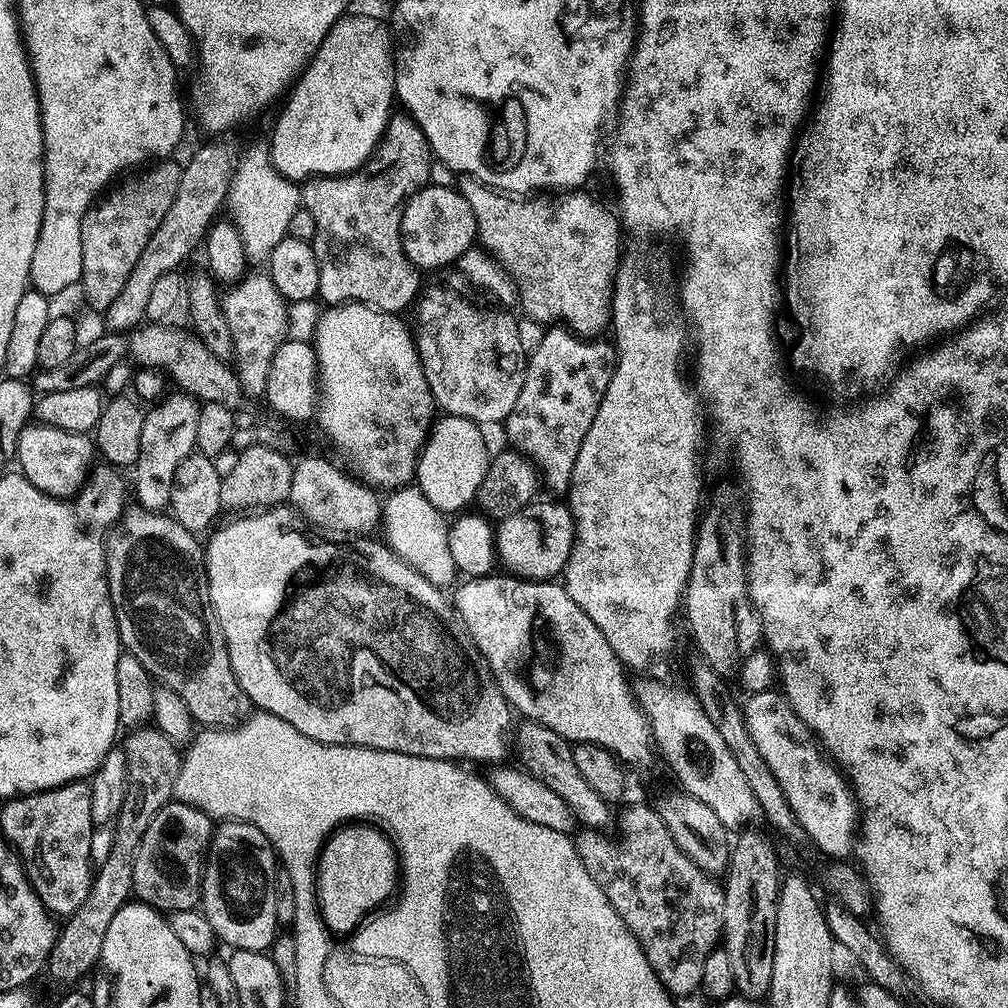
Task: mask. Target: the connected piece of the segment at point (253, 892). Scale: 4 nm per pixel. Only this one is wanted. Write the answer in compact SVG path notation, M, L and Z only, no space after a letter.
M230 820L215 829L204 870L200 904L221 945L268 952L278 933L274 914L274 874L278 867L272 843L258 826Z

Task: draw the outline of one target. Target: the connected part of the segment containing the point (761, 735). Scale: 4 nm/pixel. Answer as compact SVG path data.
M769 690L753 692L748 699L742 706L746 730L754 746L758 746L762 762L766 762L774 778L778 778L778 786L782 786L794 818L802 822L802 830L810 834L825 857L836 862L847 861L852 847L858 844L858 801L845 773L826 755L816 733L798 718L787 696Z

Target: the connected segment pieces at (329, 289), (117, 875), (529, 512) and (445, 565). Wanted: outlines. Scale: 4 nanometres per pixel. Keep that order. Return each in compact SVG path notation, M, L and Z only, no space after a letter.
M396 114L388 122L384 137L376 148L376 155L357 172L349 172L347 176L313 178L303 185L302 207L310 210L310 215L314 218L314 238L311 245L318 258L318 296L325 305L337 306L351 302L365 304L380 312L400 314L408 303L412 304L417 299L416 290L422 276L403 252L400 219L407 200L428 184L433 159L424 135L411 117Z
M136 730L131 733L128 741L122 744L128 763L128 793L120 815L114 821L114 842L110 850L110 858L95 869L90 894L86 902L73 916L67 917L59 929L54 946L48 955L46 976L57 980L64 986L72 986L75 980L91 973L100 963L102 942L106 939L106 929L114 914L129 903L134 886L134 858L138 854L138 846L142 842L142 834L146 834L146 826L158 814L164 804L174 796L174 782L178 778L181 753L176 745L171 744L158 730Z
M537 498L531 504L513 516L505 516L498 526L498 552L508 563L507 571L525 580L551 581L563 573L566 562L572 553L572 547L576 541L576 522L572 517L572 511L568 509L567 503L556 500L543 500Z
M416 484L404 485L387 496L389 498L382 506L382 528L386 530L389 548L427 581L436 587L446 588L458 576L458 569L450 554L450 524L445 513L438 511Z

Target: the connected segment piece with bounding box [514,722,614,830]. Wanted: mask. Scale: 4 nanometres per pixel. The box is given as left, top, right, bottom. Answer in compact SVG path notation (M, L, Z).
M531 722L521 723L520 733L515 733L514 744L520 747L520 760L523 767L534 778L538 778L538 782L550 786L550 790L554 790L554 794L558 794L564 801L566 806L570 806L570 810L574 810L577 821L585 829L588 830L604 830L608 823L613 823L613 809L602 798L598 798L596 793L586 778L582 778L582 774L578 770L578 765L574 762L574 754L572 753L572 744L567 740L563 740L558 734L554 734L554 730L546 730L546 726L534 724Z

